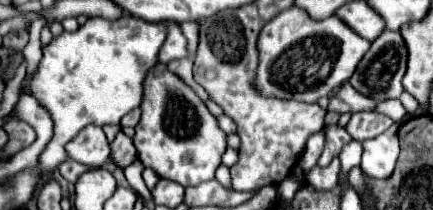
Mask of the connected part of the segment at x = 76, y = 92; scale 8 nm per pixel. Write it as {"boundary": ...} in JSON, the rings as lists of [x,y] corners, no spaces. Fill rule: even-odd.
{"boundary":[[[90,18],[84,26],[80,26],[76,32],[62,32],[58,38],[54,38],[42,52],[40,68],[30,84],[32,96],[38,98],[38,102],[52,114],[54,118],[54,138],[46,146],[46,150],[40,154],[40,174],[50,174],[60,162],[68,160],[64,152],[64,144],[70,142],[84,126],[96,124],[118,124],[124,114],[138,108],[142,102],[142,80],[146,72],[158,62],[156,54],[166,38],[166,26],[164,22],[148,24],[140,18],[118,18],[114,22],[104,18]]]}

